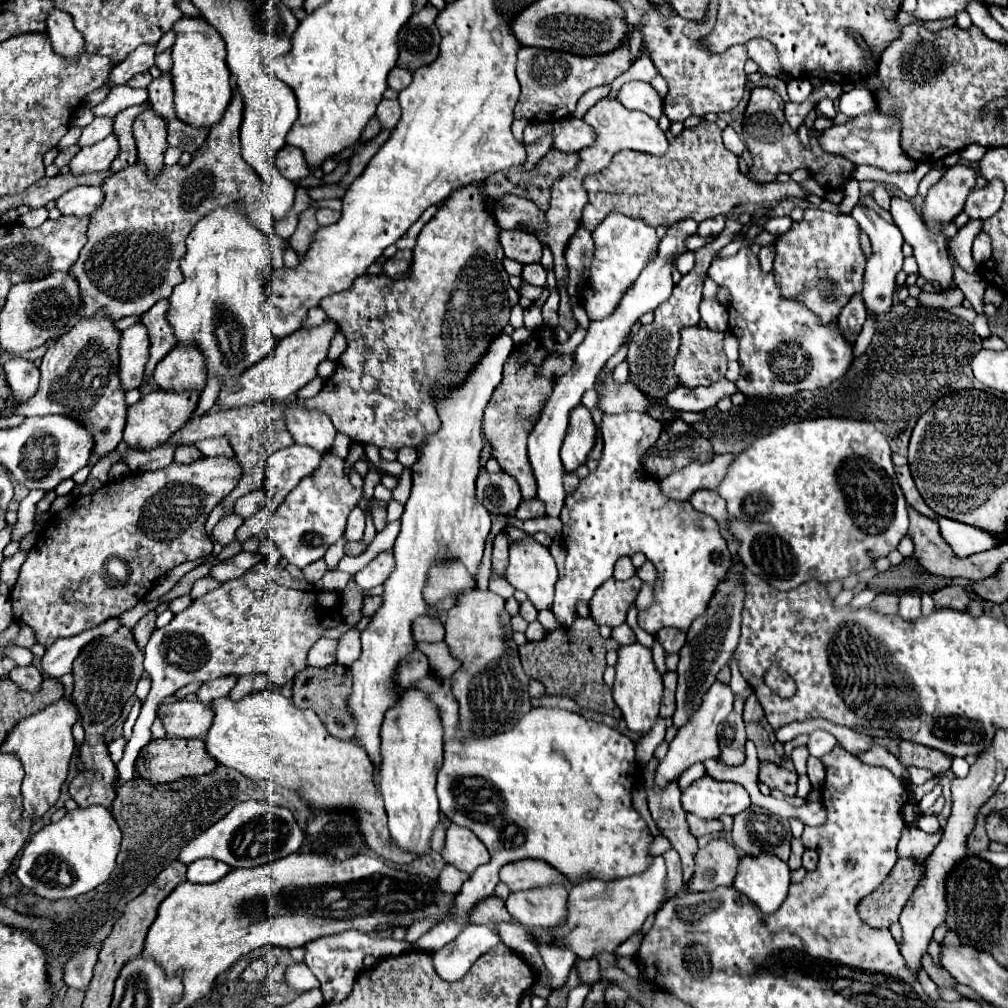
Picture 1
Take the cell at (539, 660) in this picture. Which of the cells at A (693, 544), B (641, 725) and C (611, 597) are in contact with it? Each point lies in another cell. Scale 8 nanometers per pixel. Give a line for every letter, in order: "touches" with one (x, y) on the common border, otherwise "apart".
A: touches (570, 627)
B: touches (616, 704)
C: touches (594, 621)

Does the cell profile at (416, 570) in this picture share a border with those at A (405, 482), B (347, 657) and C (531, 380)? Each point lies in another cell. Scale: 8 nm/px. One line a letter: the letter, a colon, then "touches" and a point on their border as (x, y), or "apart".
A: touches (411, 485)
B: touches (360, 651)
C: touches (490, 398)

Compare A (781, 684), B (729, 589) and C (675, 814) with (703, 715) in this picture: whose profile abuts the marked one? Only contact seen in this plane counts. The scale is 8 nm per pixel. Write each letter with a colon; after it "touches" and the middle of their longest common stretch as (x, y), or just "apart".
A: apart
B: touches (699, 706)
C: touches (661, 789)

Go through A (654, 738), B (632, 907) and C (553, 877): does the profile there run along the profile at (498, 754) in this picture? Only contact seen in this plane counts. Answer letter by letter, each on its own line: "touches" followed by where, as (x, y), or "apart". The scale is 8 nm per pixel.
A: touches (635, 755)
B: touches (623, 876)
C: touches (541, 860)

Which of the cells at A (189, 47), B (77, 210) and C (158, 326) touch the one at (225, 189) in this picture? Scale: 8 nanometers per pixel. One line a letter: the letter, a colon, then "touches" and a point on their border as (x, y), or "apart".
A: touches (225, 110)
B: touches (101, 203)
C: touches (153, 304)

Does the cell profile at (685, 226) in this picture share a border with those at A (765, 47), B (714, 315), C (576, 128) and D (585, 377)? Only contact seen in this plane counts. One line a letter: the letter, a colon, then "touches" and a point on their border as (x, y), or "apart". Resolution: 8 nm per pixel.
A: apart
B: apart
C: apart
D: touches (665, 259)

